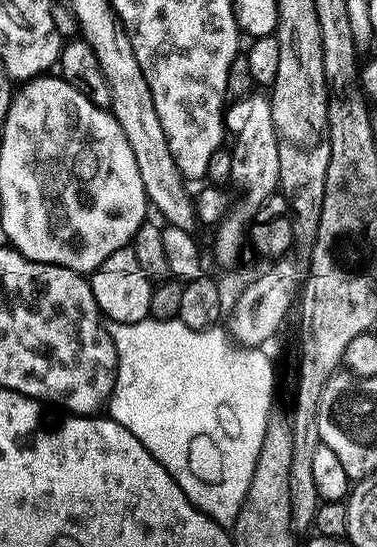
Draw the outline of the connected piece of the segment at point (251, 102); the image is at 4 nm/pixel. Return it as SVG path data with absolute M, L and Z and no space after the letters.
M265 95L246 96L231 103L224 112L224 124L227 129L238 128L238 137L234 140L234 148L230 152L232 158L232 174L229 183L243 188L242 197L233 201L232 207L222 217L217 225L218 237L214 240L214 252L222 264L230 264L242 252L244 237L248 232L248 225L259 215L258 207L279 191L280 158L278 157L278 135L272 122L270 101Z

